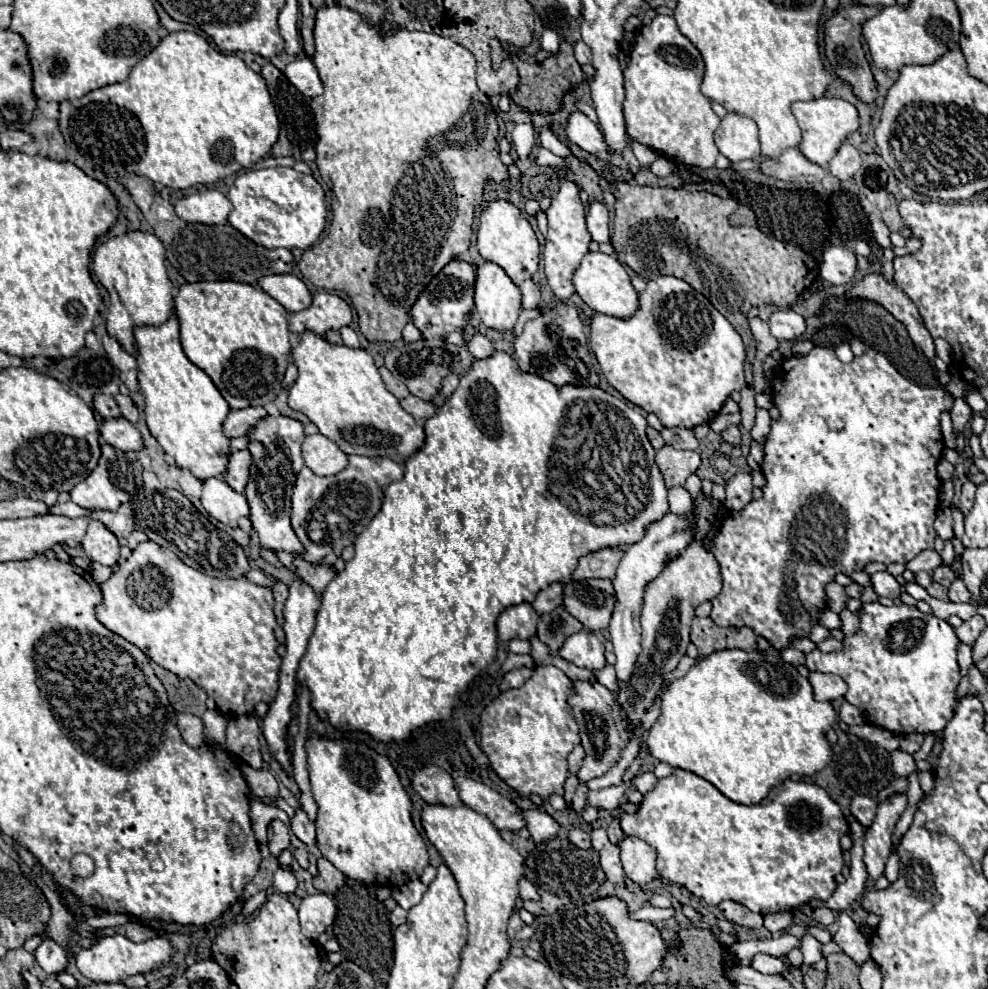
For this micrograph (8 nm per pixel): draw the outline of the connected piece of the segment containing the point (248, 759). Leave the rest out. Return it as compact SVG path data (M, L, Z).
M234 716L228 720L226 728L228 750L234 752L242 762L252 768L262 768L260 754L260 724L254 716Z

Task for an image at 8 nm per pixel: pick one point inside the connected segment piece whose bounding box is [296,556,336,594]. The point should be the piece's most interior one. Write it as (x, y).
(316, 574)

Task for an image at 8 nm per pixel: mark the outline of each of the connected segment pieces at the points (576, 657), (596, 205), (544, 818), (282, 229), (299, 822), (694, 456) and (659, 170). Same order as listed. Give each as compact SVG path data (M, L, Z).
M582 630L582 632L570 636L558 652L564 660L570 660L580 668L600 670L606 664L602 636L588 632L588 630Z
M592 202L586 214L586 228L594 242L602 244L608 240L608 212L602 202Z
M522 810L524 818L528 820L528 830L534 838L536 844L542 844L546 842L548 838L556 836L558 830L560 830L560 824L546 812L540 812L540 810Z
M294 168L252 170L238 176L228 192L234 212L230 224L244 236L264 248L310 248L326 226L326 196L322 186L310 176Z
M296 808L296 816L290 820L290 826L292 826L292 832L306 844L306 846L312 846L316 844L316 830L314 830L314 822L306 816L304 810Z
M664 446L656 452L656 464L664 476L666 488L674 488L674 486L682 486L686 478L698 470L700 456L698 452Z
M660 157L650 165L652 173L660 178L669 176L675 169L676 164L665 157Z

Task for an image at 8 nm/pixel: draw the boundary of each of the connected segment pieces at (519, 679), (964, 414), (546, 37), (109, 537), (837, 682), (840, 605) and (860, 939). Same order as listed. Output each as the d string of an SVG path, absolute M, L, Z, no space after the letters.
M518 668L518 670L510 670L508 674L504 674L504 682L510 688L520 688L520 684L524 684L524 680L528 680L532 676L532 668Z
M956 398L956 400L954 400L954 404L952 404L950 414L952 414L954 436L964 434L966 424L968 424L968 422L970 422L970 418L972 418L972 408L966 404L966 400L964 400L964 398Z
M546 30L546 32L542 34L542 38L540 38L540 44L542 44L544 50L556 54L558 48L560 48L560 36L558 36L554 30Z
M100 522L88 524L88 532L82 540L82 548L92 562L100 562L102 566L110 566L110 568L116 566L120 556L120 546L116 536L108 532L108 528L104 528L104 524Z
M810 672L808 680L812 680L812 688L816 692L816 700L832 700L840 702L848 690L846 682L840 676L824 674L824 672Z
M832 582L832 584L828 584L828 588L826 588L826 594L828 594L828 606L830 606L830 610L832 610L832 612L840 614L842 610L846 610L848 594L846 594L844 586L840 586L840 584Z
M838 914L838 930L832 934L832 942L836 942L856 964L864 964L870 958L870 942L858 930L856 922L846 914Z

